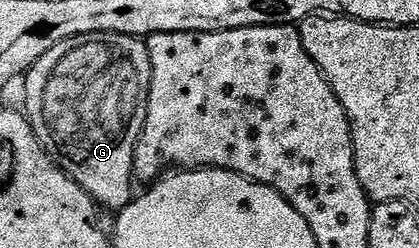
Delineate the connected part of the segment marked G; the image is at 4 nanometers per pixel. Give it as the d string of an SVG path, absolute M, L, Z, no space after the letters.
M114 31L71 37L70 39L65 39L59 45L55 45L47 53L43 53L43 57L39 57L36 65L29 68L23 82L25 82L23 114L28 119L37 142L41 143L46 153L93 198L98 208L105 209L105 207L110 207L113 213L121 212L135 198L135 190L133 191L133 187L135 188L133 158L137 148L137 139L143 133L143 125L147 121L147 101L149 100L149 90L151 89L151 61L149 60L148 46L136 35L120 35Z

